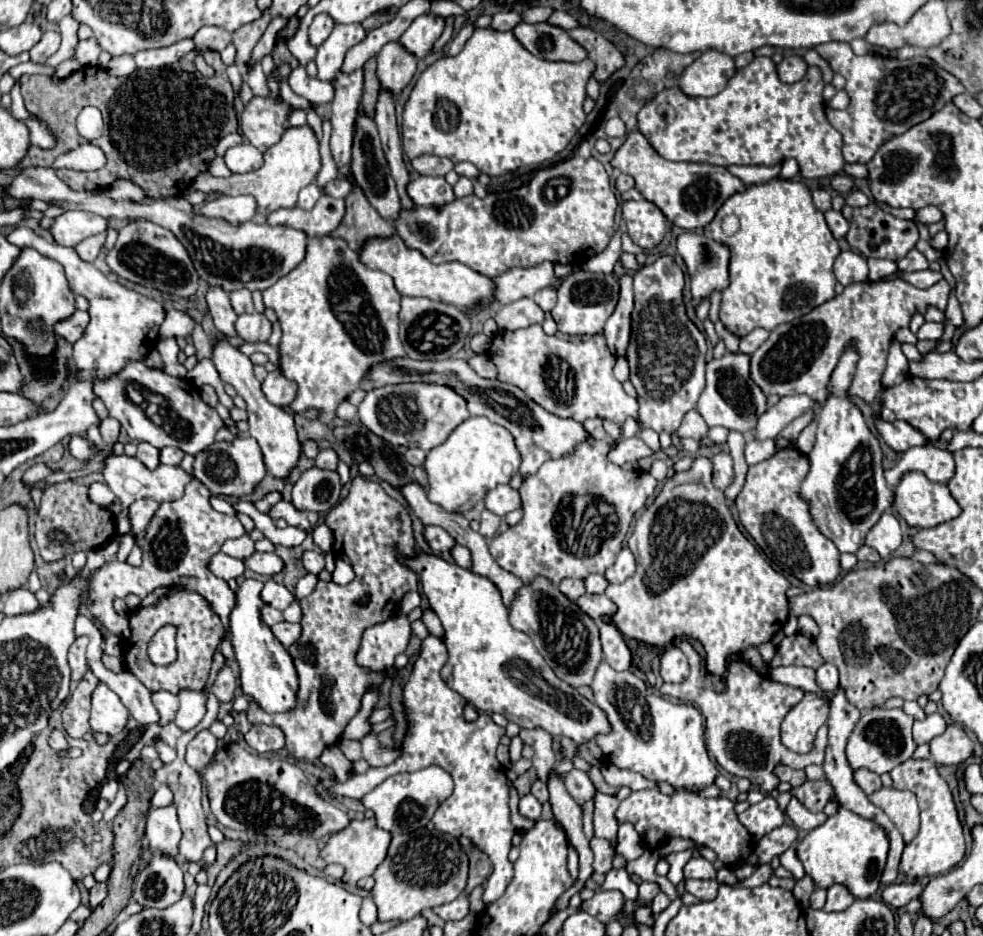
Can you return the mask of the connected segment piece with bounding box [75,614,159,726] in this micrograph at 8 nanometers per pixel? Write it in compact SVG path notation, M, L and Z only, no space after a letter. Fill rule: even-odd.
M79 614L75 620L75 632L89 636L87 660L89 660L91 672L121 698L121 702L127 706L127 710L139 724L143 724L143 726L155 724L159 720L159 712L155 710L155 706L151 702L151 692L133 674L129 674L127 669L115 674L115 672L109 672L101 664L99 658L101 658L103 650L99 646L99 630L97 630L95 622L91 618Z

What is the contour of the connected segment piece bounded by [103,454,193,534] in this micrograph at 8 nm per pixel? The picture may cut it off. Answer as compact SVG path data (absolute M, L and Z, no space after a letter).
M111 454L105 460L103 476L107 480L107 486L117 494L117 498L121 502L121 514L117 518L117 532L119 534L127 534L129 532L129 504L133 504L139 498L153 498L157 502L173 502L173 500L183 496L185 484L193 478L191 474L183 472L179 466L163 466L161 464L155 472L151 472L137 458L131 458L131 456L125 456L125 454L123 456Z

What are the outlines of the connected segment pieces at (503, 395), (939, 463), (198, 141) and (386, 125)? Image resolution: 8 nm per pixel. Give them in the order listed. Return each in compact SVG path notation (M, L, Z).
M405 356L405 358L397 358L397 360L387 360L385 364L375 364L369 370L369 376L365 376L365 380L361 382L361 388L357 388L357 392L353 392L347 400L357 406L363 400L365 392L369 392L373 388L389 386L389 384L403 384L403 382L425 382L425 384L449 386L459 396L465 396L465 402L467 402L467 408L469 408L471 416L485 416L491 422L507 428L511 432L511 436L515 438L515 446L521 454L519 472L523 476L535 474L545 460L561 458L561 456L573 452L573 448L577 444L587 440L585 428L579 422L575 422L573 418L559 418L555 414L543 410L529 396L525 396L525 392L521 388L517 388L513 384L507 384L507 382L501 382L501 380L481 378L467 364L467 360L457 360L457 358L435 360L435 362L431 362L431 360L419 362L419 360L411 360L411 358Z
M915 446L909 448L899 464L891 470L885 470L885 478L887 484L891 488L895 488L901 482L901 476L905 472L923 472L929 480L939 482L939 484L949 484L949 480L953 478L955 472L955 464L953 464L953 454L949 450L941 450L935 446Z
M195 50L183 56L179 62L175 62L171 68L163 70L137 70L131 76L111 76L103 68L91 66L91 68L81 68L79 72L71 74L69 78L63 80L63 84L53 84L49 76L25 76L25 106L29 112L33 112L37 118L47 122L47 126L55 132L57 144L51 150L43 150L37 146L31 146L27 156L23 158L21 166L53 166L55 158L61 156L63 152L69 152L71 148L77 148L77 140L81 138L75 132L75 118L79 110L85 106L97 106L109 122L109 130L97 140L99 148L107 156L107 164L101 170L95 172L75 172L75 170L55 170L57 176L69 184L73 190L105 190L109 184L113 184L117 178L131 178L137 182L147 196L151 198L165 198L165 196L177 196L187 190L187 186L193 182L193 178L199 172L205 172L215 158L215 146L217 142L231 132L237 132L237 116L233 110L233 100L235 92L233 86L225 74L225 64L215 50L205 52L205 60L215 68L213 78L205 78L197 68L195 68Z
M381 88L377 96L377 106L375 106L375 124L381 136L383 152L391 168L391 176L397 184L397 192L401 198L403 208L415 208L415 202L409 200L409 194L405 192L405 184L409 184L409 172L403 162L403 148L401 148L401 134L397 130L397 120L395 120L395 96L393 92Z

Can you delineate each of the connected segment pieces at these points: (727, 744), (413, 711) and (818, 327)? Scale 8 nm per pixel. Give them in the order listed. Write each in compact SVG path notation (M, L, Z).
M683 640L681 642L683 654L689 658L691 674L681 684L663 684L659 690L665 696L681 698L695 702L701 708L701 714L705 716L705 744L707 750L715 756L717 764L727 770L733 776L747 778L753 786L757 786L763 794L769 794L777 788L779 778L775 776L775 766L783 764L789 768L805 768L809 764L823 764L825 748L827 748L827 726L819 728L815 737L813 752L809 754L797 754L789 752L781 744L779 726L789 708L793 704L799 704L803 700L805 692L795 686L787 686L781 682L775 682L769 676L763 676L755 672L747 662L731 662L727 666L727 672L723 676L723 690L713 690L713 676L709 676L703 668L703 660L697 654L697 650Z
M429 634L421 644L421 652L417 662L413 664L411 676L403 686L403 706L409 726L399 746L401 756L389 766L369 768L365 774L357 774L347 782L335 784L333 792L359 800L367 792L371 792L377 784L381 784L387 776L399 772L415 772L431 764L447 770L455 782L455 790L447 800L439 804L427 828L447 832L455 838L467 836L479 850L483 850L491 858L495 868L487 880L483 902L493 904L503 896L509 880L513 878L513 864L507 860L507 854L511 850L511 838L515 834L515 826L511 824L511 814L507 806L509 800L507 776L495 758L495 750L501 742L501 736L505 734L505 728L497 726L485 712L481 712L475 722L465 722L463 696L453 692L441 680L441 668L445 666L445 660L447 660L445 644Z
M903 280L849 284L843 294L813 308L809 314L789 324L777 326L751 356L751 378L765 394L807 394L817 404L823 404L827 398L831 372L835 370L843 350L855 340L861 360L857 364L857 374L849 392L851 396L859 396L865 402L873 402L877 392L883 388L881 374L885 370L887 350L895 330L909 326L911 316L915 312L925 314L927 306L945 310L949 292L951 286L945 280L937 282L929 290L919 290Z

